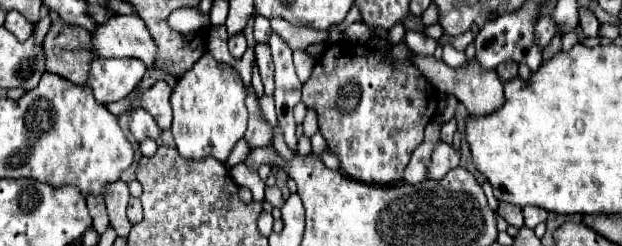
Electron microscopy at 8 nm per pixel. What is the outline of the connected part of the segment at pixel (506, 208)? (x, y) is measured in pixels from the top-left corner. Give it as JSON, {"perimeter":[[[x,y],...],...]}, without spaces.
{"perimeter":[[[500,202],[498,206],[498,216],[502,216],[510,226],[516,226],[516,228],[522,228],[524,226],[524,220],[522,220],[522,210],[514,204],[506,204],[506,202]]]}

